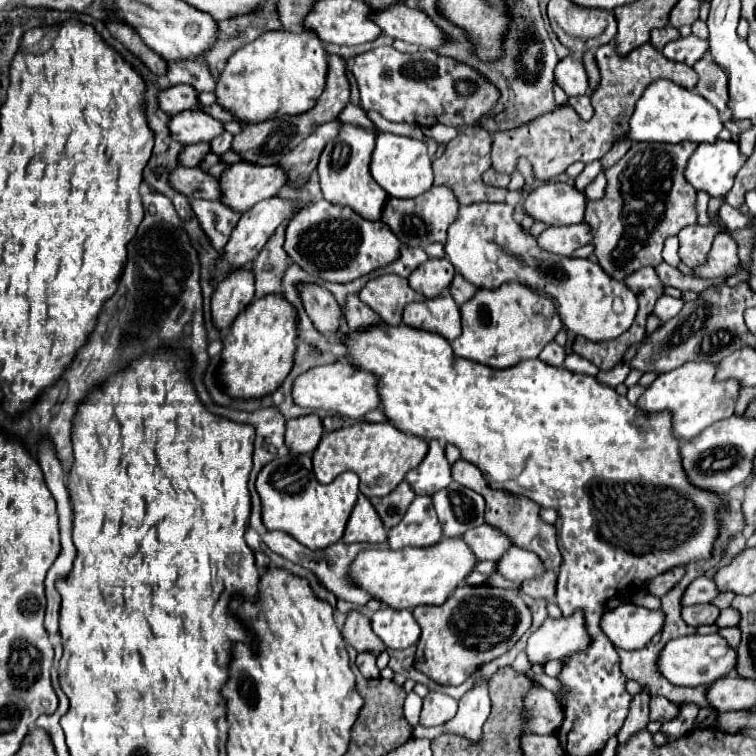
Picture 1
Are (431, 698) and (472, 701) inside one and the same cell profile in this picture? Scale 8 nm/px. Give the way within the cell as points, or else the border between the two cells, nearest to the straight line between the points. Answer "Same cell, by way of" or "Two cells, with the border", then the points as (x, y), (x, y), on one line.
Two cells, with the border (419, 724), (424, 727), (433, 727), (447, 723), (448, 721), (450, 721), (450, 719), (453, 719), (456, 716), (458, 710), (458, 700)

